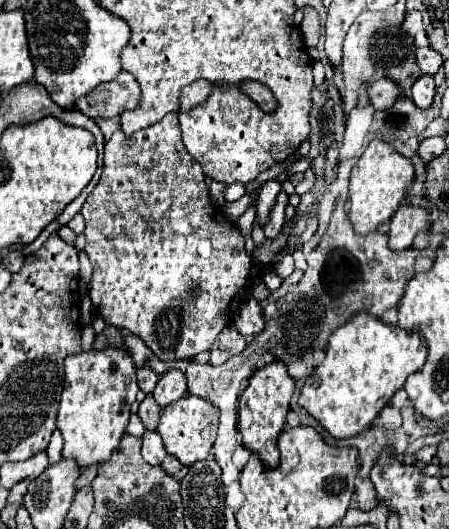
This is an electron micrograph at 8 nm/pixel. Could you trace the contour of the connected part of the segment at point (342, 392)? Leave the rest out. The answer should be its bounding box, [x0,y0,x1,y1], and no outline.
[298,313,426,439]

